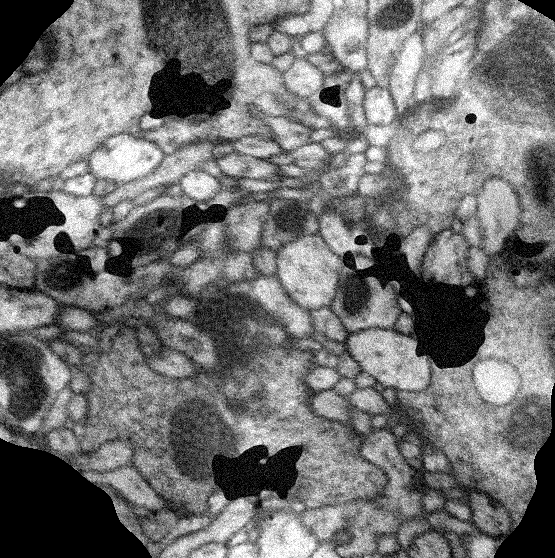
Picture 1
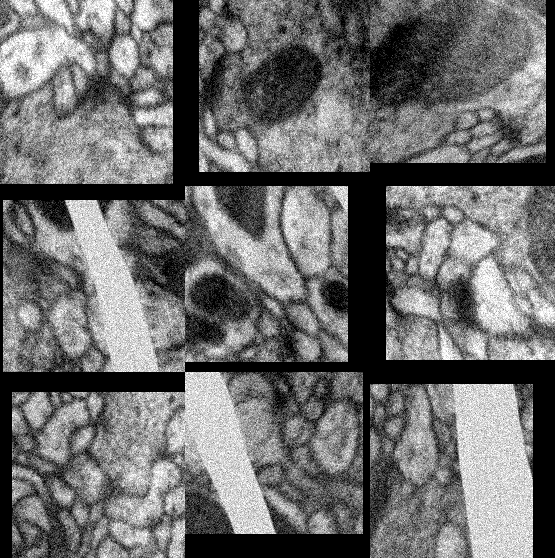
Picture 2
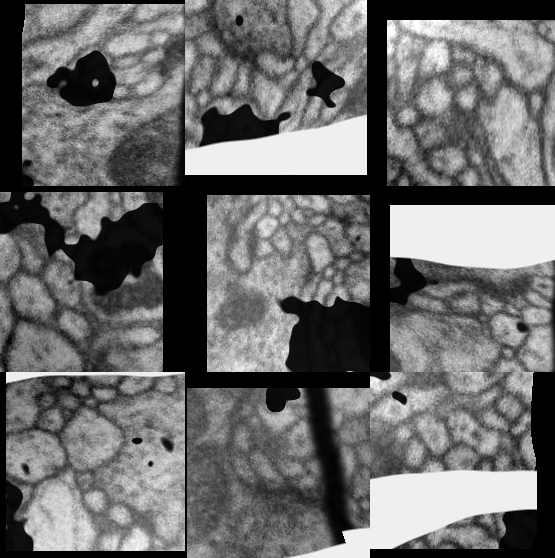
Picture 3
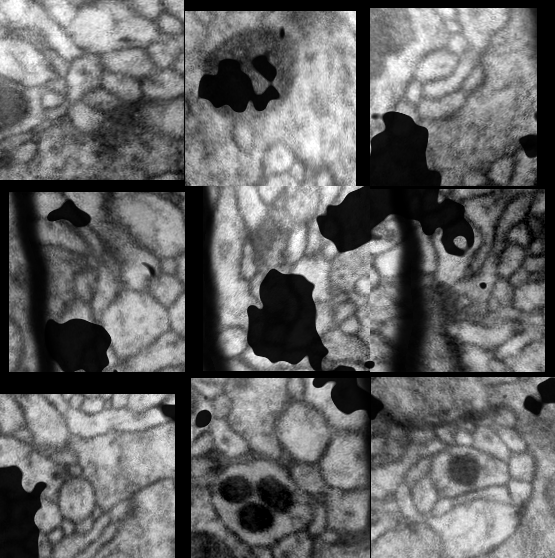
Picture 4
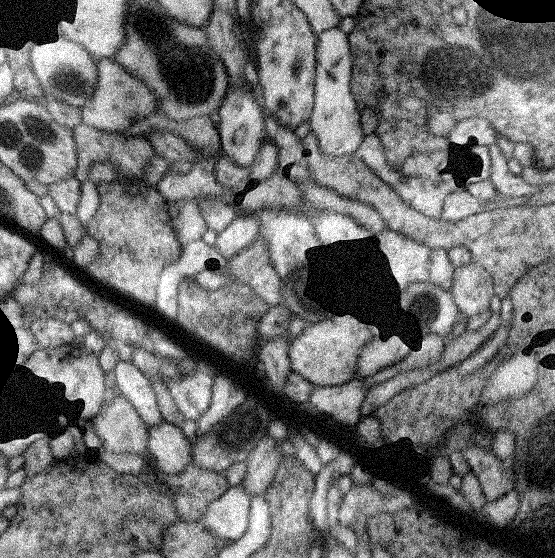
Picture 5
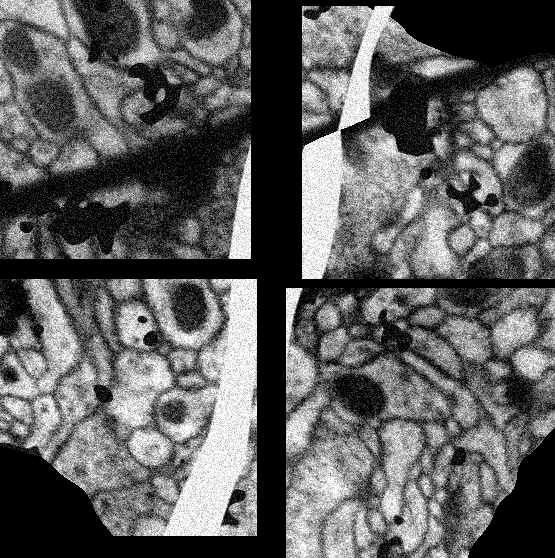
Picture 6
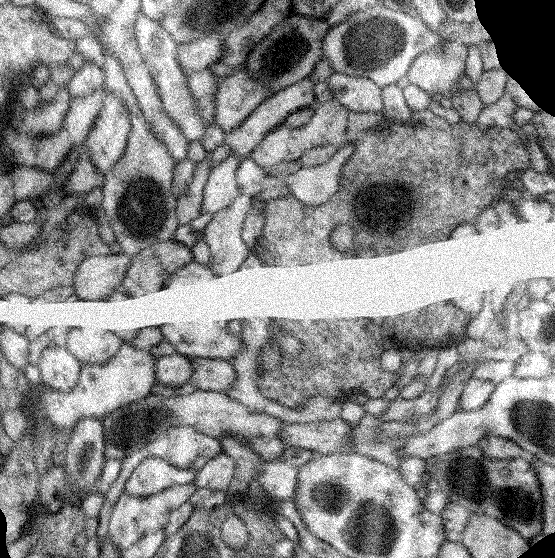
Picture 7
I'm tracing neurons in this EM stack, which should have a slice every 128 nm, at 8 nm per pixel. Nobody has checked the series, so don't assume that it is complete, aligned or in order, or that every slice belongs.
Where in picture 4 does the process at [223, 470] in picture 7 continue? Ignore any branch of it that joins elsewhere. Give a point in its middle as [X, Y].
[311, 272]

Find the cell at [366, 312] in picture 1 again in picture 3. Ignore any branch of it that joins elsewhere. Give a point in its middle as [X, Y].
[10, 412]

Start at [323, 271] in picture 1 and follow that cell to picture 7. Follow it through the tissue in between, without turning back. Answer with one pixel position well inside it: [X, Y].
[147, 269]

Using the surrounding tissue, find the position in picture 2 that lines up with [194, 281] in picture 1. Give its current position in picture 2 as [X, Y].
[16, 236]

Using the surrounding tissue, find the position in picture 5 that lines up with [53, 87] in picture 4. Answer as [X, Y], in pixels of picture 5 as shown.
[23, 445]

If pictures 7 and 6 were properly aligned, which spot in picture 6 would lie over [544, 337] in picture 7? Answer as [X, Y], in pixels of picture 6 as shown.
[205, 29]

